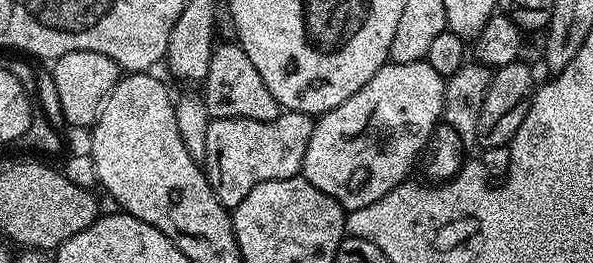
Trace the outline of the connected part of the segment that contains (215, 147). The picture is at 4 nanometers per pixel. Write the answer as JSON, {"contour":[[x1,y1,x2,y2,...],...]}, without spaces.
{"contour":[[284,111,274,121,212,119,206,129,206,157,202,160,218,201,234,209,262,181,294,179,304,170,306,145,310,145,313,116,301,111]]}

